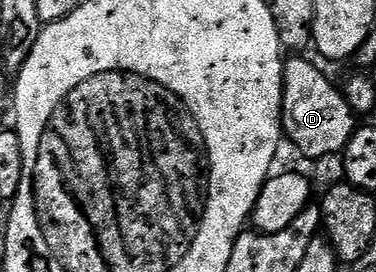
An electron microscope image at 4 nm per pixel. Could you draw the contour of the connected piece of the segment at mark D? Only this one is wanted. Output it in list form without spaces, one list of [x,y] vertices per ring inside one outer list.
[[[289,59],[284,65],[284,114],[282,117],[282,132],[285,137],[292,139],[292,144],[304,156],[312,160],[320,160],[323,156],[343,153],[348,145],[348,139],[358,127],[357,113],[346,102],[343,91],[332,85],[332,80],[316,64],[308,60]]]

